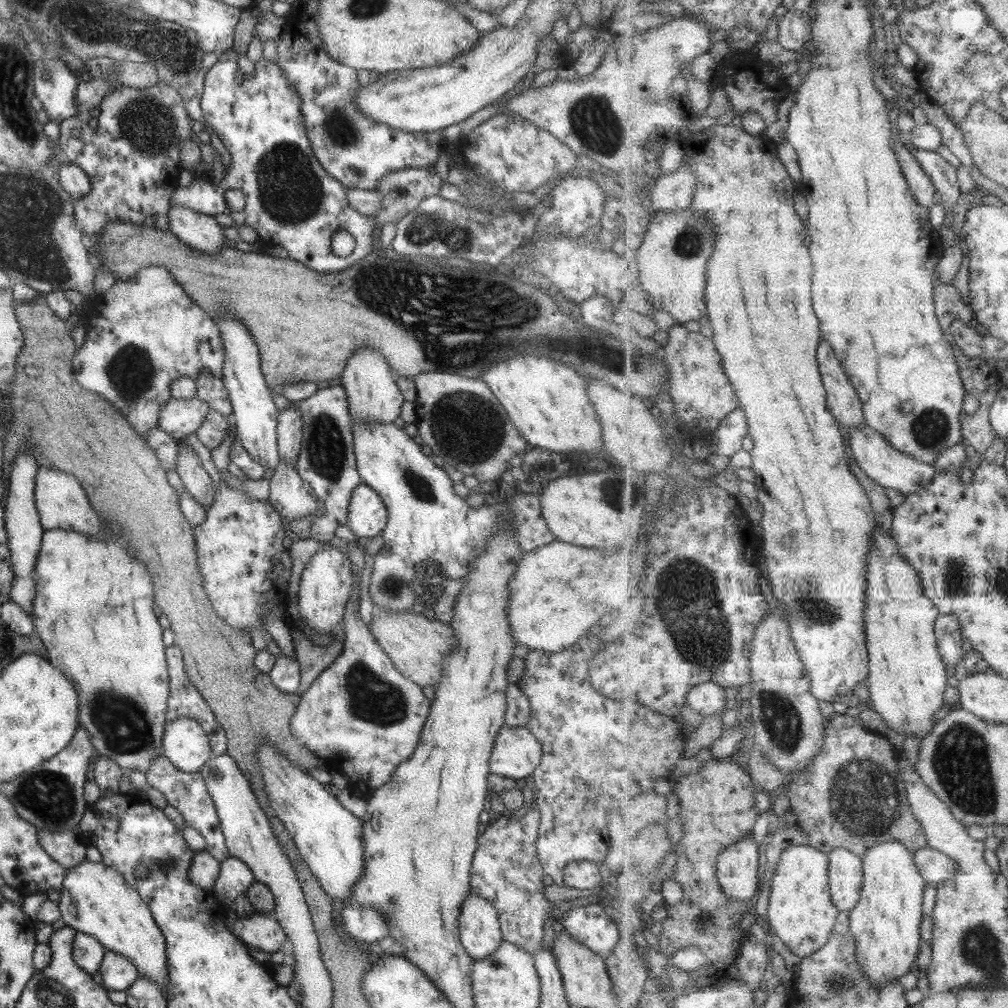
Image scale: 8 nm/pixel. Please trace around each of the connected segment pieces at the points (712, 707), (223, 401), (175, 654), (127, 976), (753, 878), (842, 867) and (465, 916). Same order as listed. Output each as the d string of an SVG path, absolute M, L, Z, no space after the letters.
M703 682L693 686L687 696L687 704L703 716L713 716L725 710L725 687L715 682Z
M205 372L196 378L194 383L196 384L196 397L207 403L209 409L213 409L226 418L231 414L229 395L221 379Z
M175 645L165 647L164 655L169 678L165 720L173 722L177 718L193 719L205 731L212 756L225 753L224 730L217 724L213 713L197 689L187 680L179 647Z
M106 950L98 973L99 982L106 990L125 990L138 975L137 967L122 954Z
M750 835L728 846L717 858L717 878L724 893L732 900L749 901L755 896L758 884L762 882L759 879L759 856L759 846Z
M846 848L828 853L830 890L840 911L856 908L864 889L864 859Z
M467 893L457 915L459 942L475 960L488 957L502 941L494 906L486 898Z

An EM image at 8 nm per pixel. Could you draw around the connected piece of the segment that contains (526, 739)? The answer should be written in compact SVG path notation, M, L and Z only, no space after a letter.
M503 725L496 734L488 762L491 774L519 780L539 764L540 742L524 726Z

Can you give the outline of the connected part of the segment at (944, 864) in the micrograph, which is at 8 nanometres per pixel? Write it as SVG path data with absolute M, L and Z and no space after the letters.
M925 847L914 851L916 865L928 883L943 883L958 873L958 862L940 850Z

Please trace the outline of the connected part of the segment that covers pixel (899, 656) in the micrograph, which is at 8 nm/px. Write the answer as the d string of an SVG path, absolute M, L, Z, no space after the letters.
M877 527L877 530L874 530L875 544L873 544L873 550L869 554L869 585L868 585L868 594L869 594L869 608L865 612L865 626L867 626L867 637L868 637L868 655L870 658L870 672L869 672L869 691L872 695L872 705L873 711L879 713L882 718L885 720L889 728L893 728L897 732L903 732L903 735L913 736L913 738L919 739L919 746L924 741L924 738L927 738L933 731L938 722L933 722L933 716L945 707L945 690L949 687L949 678L947 678L947 668L945 668L945 663L943 662L941 653L939 652L939 647L937 644L935 627L937 618L940 616L940 608L933 603L931 598L924 593L924 587L922 586L920 580L920 572L916 570L911 564L908 563L908 560L905 558L905 555L901 554L900 547L897 546L897 542L892 538L890 534L885 532L883 528Z

